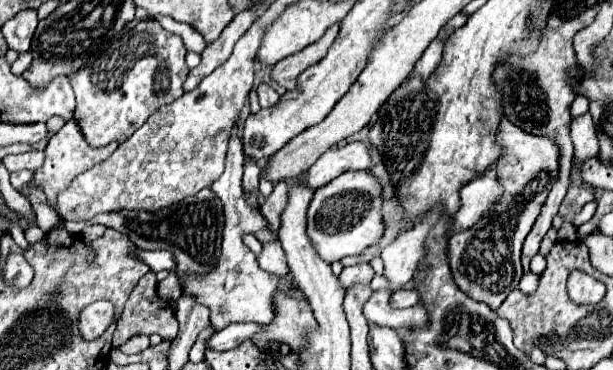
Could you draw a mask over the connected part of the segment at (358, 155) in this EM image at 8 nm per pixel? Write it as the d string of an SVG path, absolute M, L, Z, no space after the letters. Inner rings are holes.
M351 142L345 148L331 146L303 174L305 182L301 182L301 184L317 190L317 186L327 184L329 180L333 180L335 176L339 176L347 170L367 170L369 166L371 166L371 156L363 142Z

